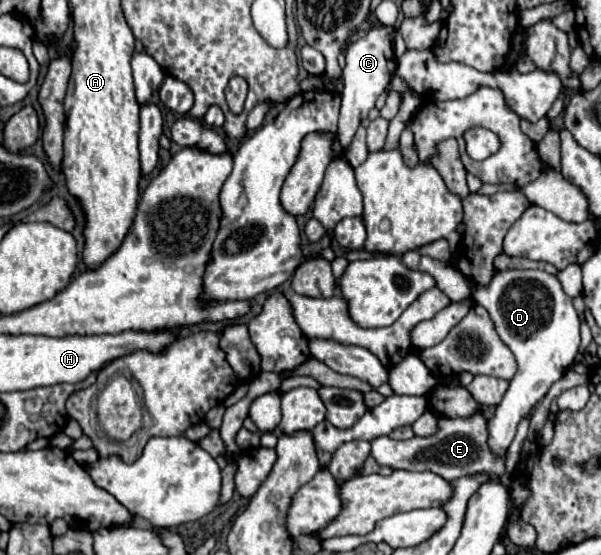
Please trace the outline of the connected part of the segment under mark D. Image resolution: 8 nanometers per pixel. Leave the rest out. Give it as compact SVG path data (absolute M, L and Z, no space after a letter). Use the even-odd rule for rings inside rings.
M499 271L487 287L473 285L473 301L487 309L497 335L513 351L519 365L503 401L487 423L489 451L497 457L505 457L519 421L529 415L529 411L547 395L549 387L573 365L581 345L579 317L557 277L545 271Z

